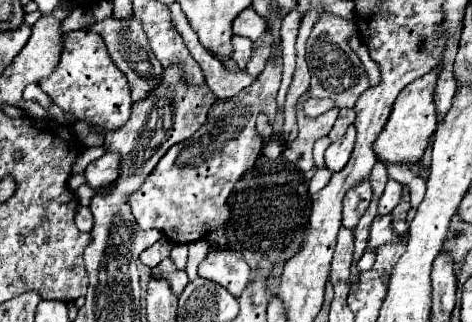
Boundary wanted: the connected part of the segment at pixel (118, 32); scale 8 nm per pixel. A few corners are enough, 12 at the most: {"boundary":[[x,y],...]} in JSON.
{"boundary":[[108,17],[92,29],[128,77],[132,101],[164,71],[142,23]]}

